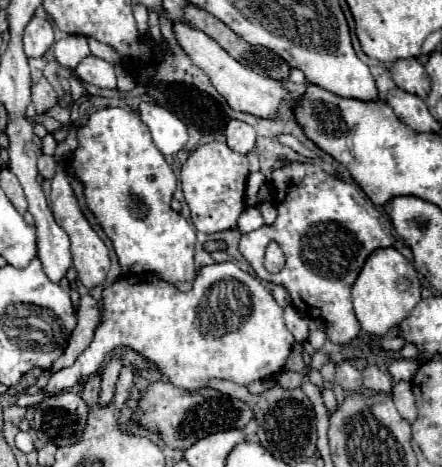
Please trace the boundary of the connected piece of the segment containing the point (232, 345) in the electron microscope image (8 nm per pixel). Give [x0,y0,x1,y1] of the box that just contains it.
[16,262,294,408]

